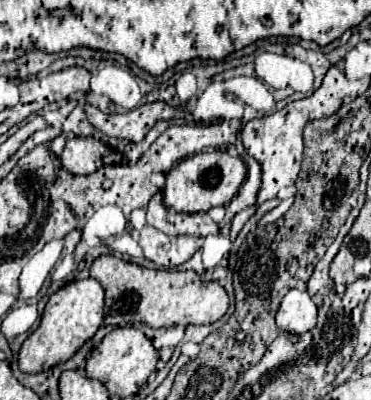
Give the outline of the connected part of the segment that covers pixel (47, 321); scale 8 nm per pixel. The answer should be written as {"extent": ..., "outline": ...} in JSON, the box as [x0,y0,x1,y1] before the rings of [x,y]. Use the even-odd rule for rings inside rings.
{"extent":[18,278,104,374],"outline":[[[94,278],[74,280],[56,290],[44,308],[40,326],[24,340],[20,352],[18,352],[18,364],[22,372],[38,374],[42,370],[48,370],[60,362],[70,360],[76,350],[90,340],[96,330],[102,326],[102,306],[104,306],[104,288]]]}

